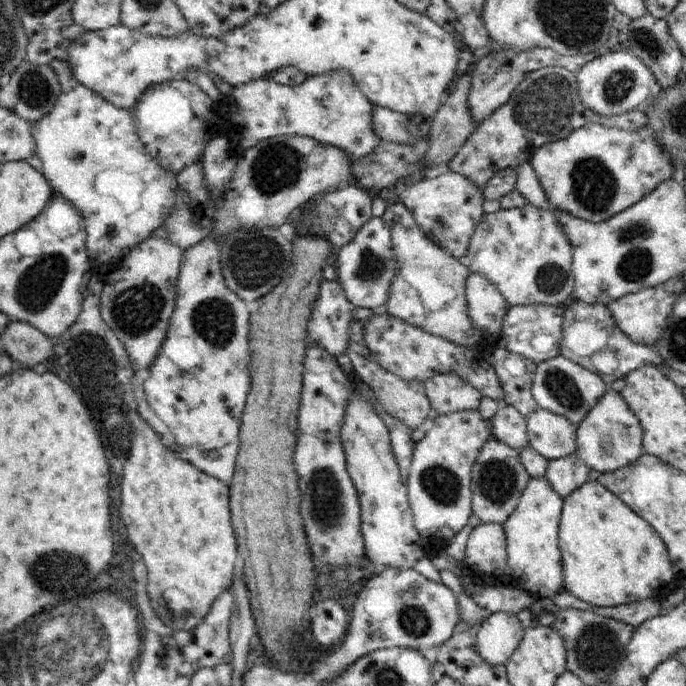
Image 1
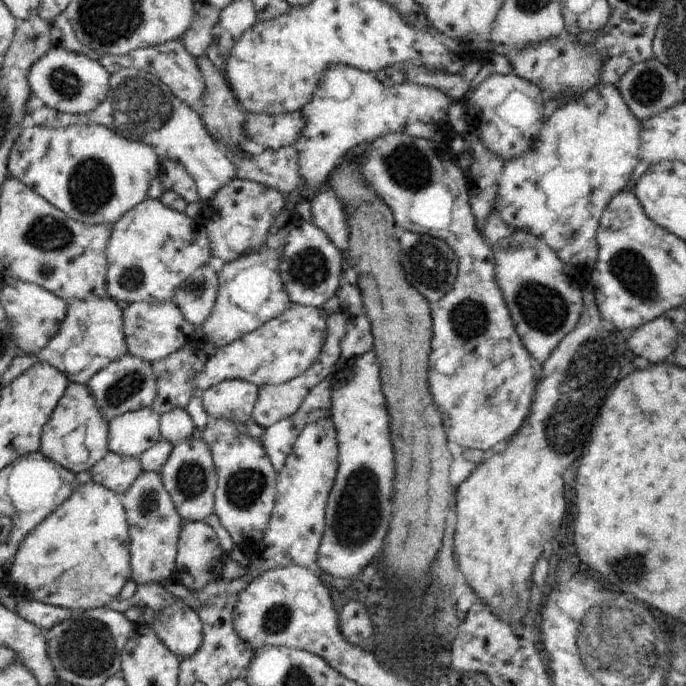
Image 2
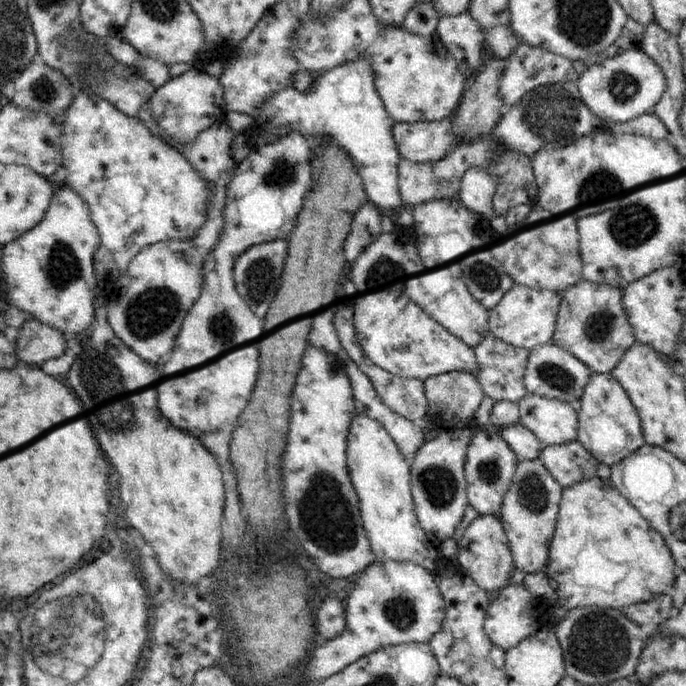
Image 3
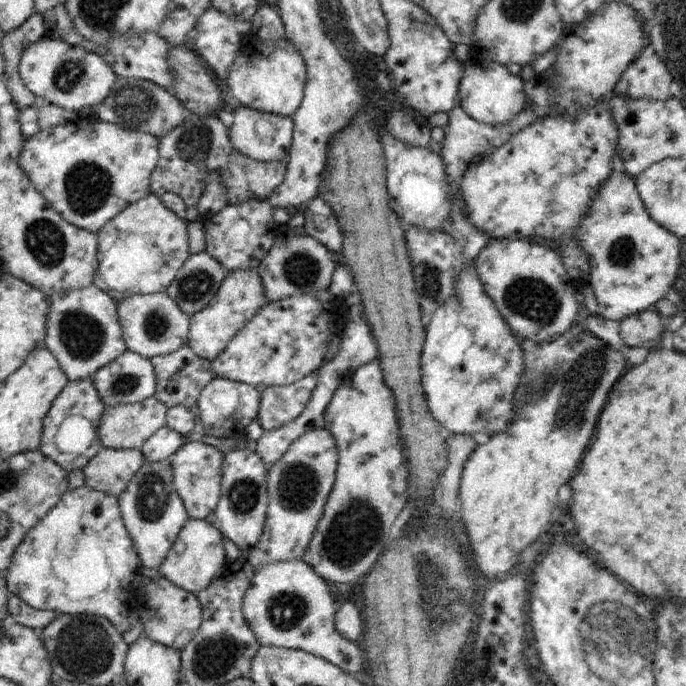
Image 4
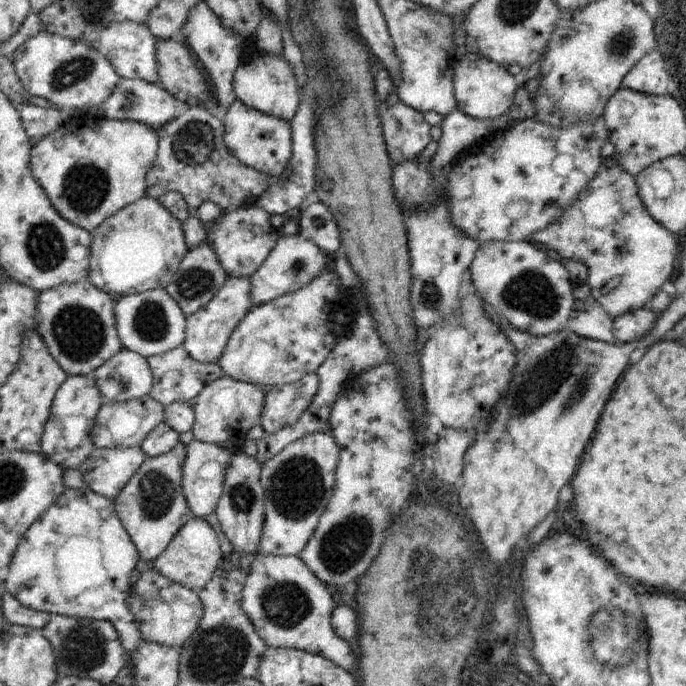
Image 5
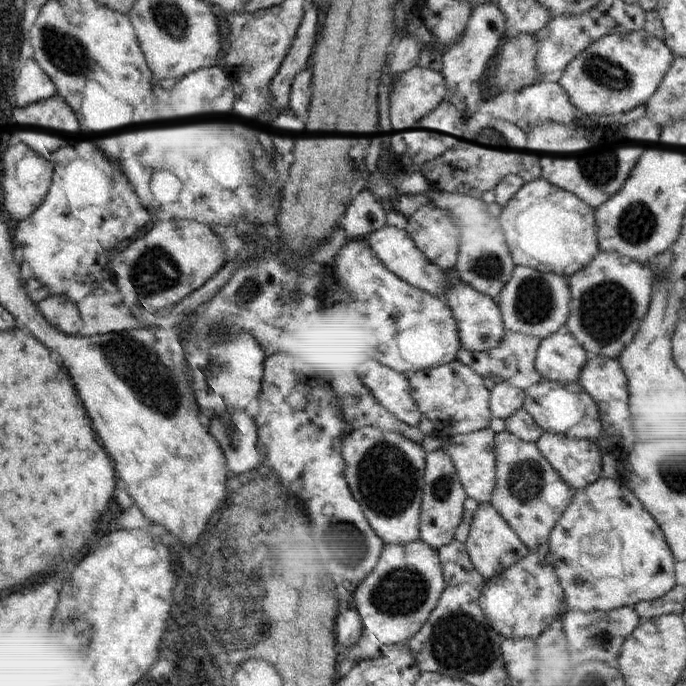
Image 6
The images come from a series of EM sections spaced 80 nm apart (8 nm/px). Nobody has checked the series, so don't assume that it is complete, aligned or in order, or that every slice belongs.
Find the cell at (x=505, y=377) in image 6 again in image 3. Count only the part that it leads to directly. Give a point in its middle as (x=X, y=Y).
(x=501, y=368)

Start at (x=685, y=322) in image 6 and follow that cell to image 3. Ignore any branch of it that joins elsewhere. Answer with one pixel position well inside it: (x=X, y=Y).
(x=657, y=306)

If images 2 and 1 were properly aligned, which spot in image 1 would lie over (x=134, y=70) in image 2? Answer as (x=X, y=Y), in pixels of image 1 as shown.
(x=551, y=70)

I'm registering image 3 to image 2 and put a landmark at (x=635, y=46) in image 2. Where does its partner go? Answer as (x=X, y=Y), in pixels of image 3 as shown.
(x=52, y=50)

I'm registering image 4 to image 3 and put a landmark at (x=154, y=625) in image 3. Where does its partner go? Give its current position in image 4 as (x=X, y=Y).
(x=528, y=631)

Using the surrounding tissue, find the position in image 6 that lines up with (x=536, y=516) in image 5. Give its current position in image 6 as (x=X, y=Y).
(x=152, y=518)

